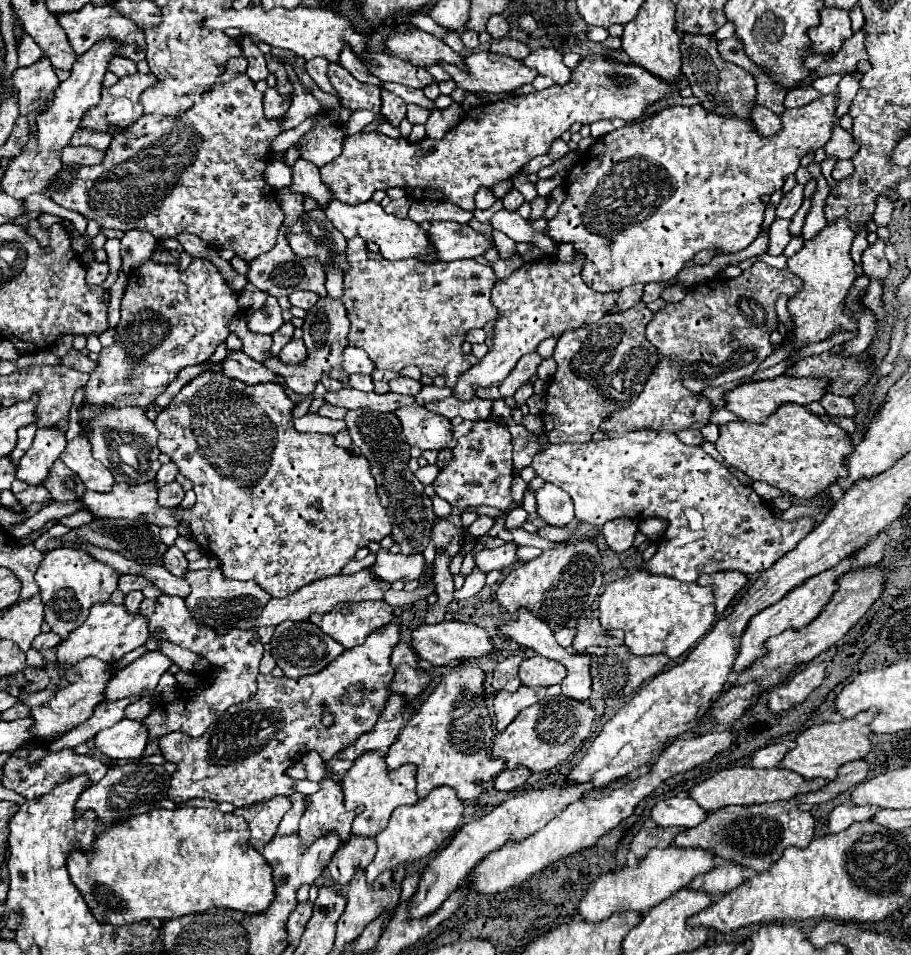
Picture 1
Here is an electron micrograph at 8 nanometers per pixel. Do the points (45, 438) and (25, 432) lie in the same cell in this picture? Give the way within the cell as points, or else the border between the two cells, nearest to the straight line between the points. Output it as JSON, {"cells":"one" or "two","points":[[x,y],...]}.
{"cells":"two","points":[[17,466],[20,463],[20,459],[26,454],[26,451],[32,446],[39,428]]}

